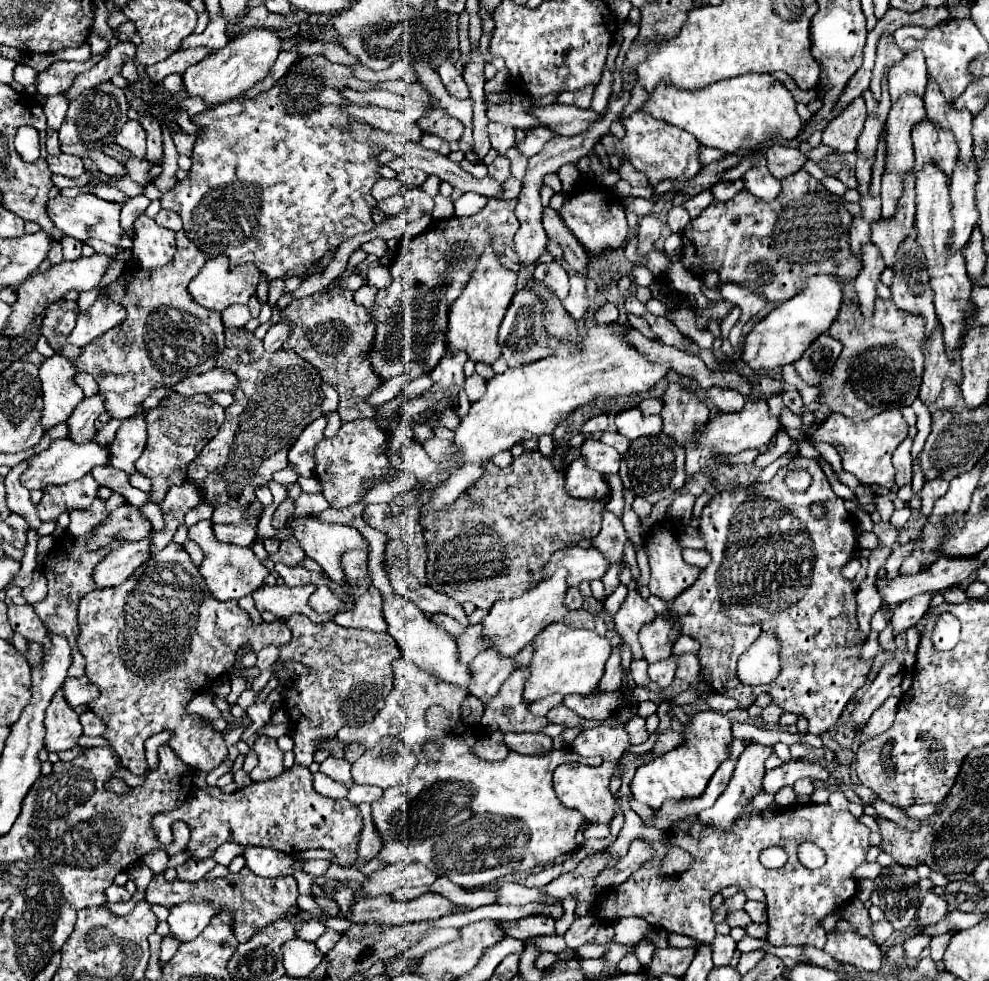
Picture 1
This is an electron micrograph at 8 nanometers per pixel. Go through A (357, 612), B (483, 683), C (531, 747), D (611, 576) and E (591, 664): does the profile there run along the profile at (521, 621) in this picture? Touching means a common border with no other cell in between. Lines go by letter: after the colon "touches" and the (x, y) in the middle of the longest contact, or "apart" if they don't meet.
A: apart
B: touches (499, 652)
C: apart
D: apart
E: touches (564, 624)

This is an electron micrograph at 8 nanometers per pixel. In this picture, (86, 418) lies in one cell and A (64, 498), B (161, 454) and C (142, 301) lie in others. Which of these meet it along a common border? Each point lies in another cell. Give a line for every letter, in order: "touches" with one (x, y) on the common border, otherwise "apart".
A: apart
B: apart
C: touches (103, 401)

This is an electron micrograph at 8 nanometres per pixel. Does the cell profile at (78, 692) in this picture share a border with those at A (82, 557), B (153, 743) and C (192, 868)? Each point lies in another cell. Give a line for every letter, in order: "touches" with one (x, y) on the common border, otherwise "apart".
A: touches (76, 677)
B: apart
C: apart

